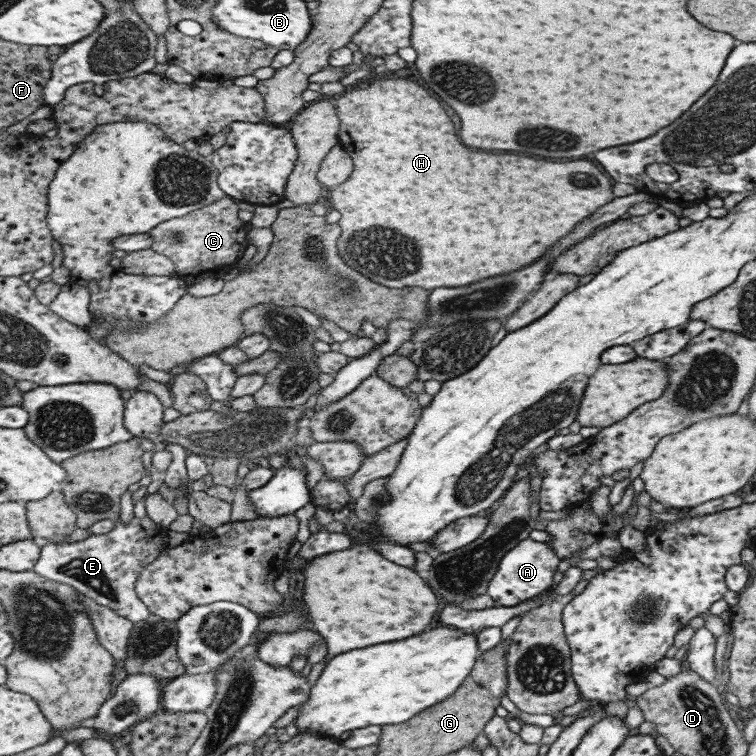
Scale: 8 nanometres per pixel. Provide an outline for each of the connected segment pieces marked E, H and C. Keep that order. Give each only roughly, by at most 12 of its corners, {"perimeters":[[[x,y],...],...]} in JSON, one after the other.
{"perimeters":[[[147,516],[72,543],[32,569],[135,625],[135,579],[167,546]],[[405,77],[334,98],[343,263],[387,288],[535,262],[587,160],[465,148]],[[225,195],[147,232],[187,285],[238,265],[251,225]]]}

